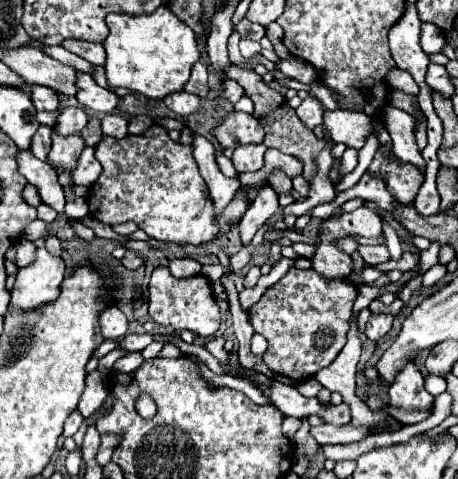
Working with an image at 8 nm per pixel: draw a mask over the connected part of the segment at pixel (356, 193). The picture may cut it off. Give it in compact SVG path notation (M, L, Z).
M364 173L362 179L354 187L350 187L348 191L338 193L336 195L336 203L340 205L340 203L344 203L344 201L348 201L352 197L374 201L380 209L386 209L386 211L392 209L392 201L394 201L394 197L390 197L390 193L384 187L384 183L378 181L378 179L374 179L374 177L370 177L368 173Z

